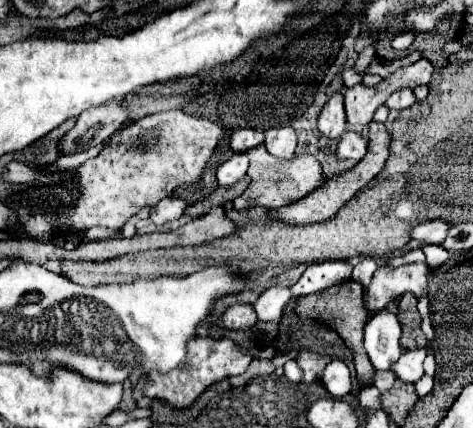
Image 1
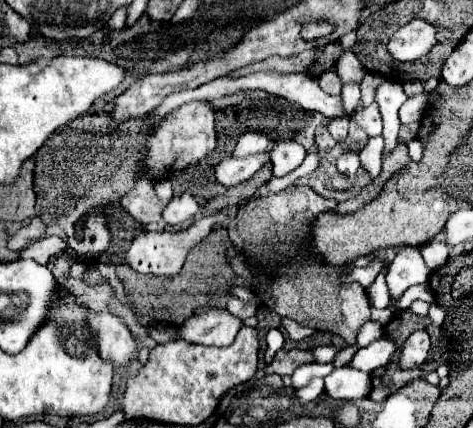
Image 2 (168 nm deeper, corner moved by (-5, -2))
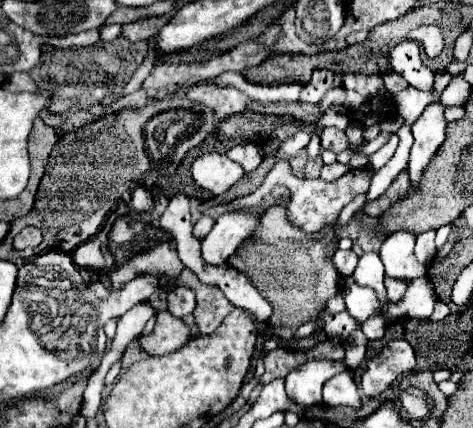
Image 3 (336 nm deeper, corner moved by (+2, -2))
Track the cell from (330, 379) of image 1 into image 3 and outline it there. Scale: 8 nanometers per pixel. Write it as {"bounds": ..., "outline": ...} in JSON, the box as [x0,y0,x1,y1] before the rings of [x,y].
{"bounds":[324,371,360,409],"outline":[[[344,371],[324,383],[324,405],[328,405],[328,407],[348,405],[354,409],[360,407],[358,387],[356,387],[350,371]]]}

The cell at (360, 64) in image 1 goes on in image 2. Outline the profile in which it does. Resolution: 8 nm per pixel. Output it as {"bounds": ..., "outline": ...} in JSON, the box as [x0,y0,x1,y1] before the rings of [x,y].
{"bounds":[341,85,359,115],"outline":[[[345,85],[343,89],[341,89],[341,103],[343,103],[343,113],[347,115],[347,113],[351,113],[351,111],[355,111],[355,107],[357,107],[357,103],[359,103],[359,85]]]}

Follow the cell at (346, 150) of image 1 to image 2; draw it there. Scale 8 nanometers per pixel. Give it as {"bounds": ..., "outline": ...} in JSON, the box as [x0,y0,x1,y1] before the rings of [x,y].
{"bounds":[337,153,359,177],"outline":[[[343,153],[337,159],[337,171],[339,173],[353,177],[357,173],[357,169],[359,169],[359,155],[357,153]]]}

